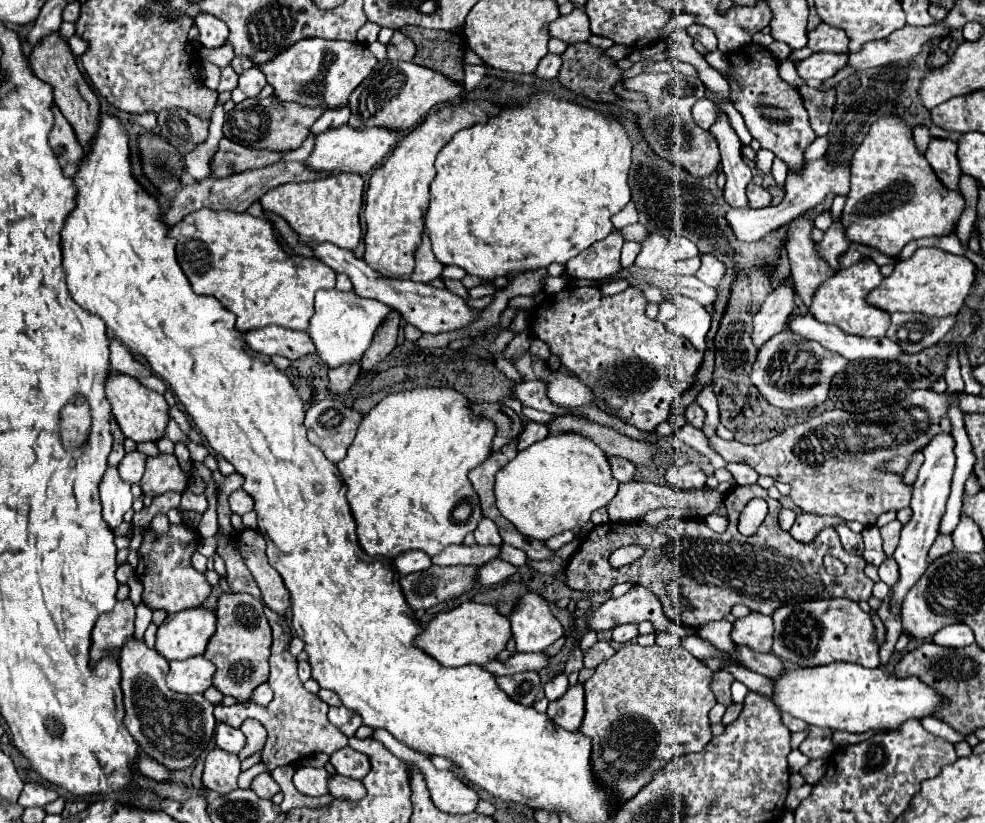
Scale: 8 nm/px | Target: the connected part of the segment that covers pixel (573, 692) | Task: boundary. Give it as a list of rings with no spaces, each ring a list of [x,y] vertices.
[[[581,684],[571,686],[569,692],[565,694],[565,698],[561,698],[557,702],[549,702],[547,714],[557,726],[561,726],[565,730],[571,730],[571,732],[577,732],[583,724],[583,718],[585,718],[583,686]]]

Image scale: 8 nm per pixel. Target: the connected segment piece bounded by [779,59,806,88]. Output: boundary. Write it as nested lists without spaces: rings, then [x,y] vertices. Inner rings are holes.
[[[788,59],[780,62],[779,75],[783,80],[797,88],[806,84],[805,81],[798,76],[795,65]]]

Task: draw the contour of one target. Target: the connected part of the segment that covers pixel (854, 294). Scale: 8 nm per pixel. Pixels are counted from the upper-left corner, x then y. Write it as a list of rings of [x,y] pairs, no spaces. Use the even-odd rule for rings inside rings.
[[[863,258],[857,264],[853,264],[847,270],[839,270],[831,280],[821,284],[821,290],[817,290],[813,304],[809,308],[809,314],[813,314],[819,322],[835,324],[847,334],[855,336],[885,336],[891,324],[889,312],[883,312],[881,308],[867,302],[867,294],[881,284],[885,276],[881,274],[881,268],[873,262],[873,258]]]

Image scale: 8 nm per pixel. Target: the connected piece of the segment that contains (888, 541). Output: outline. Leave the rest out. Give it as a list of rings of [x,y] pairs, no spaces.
[[[893,520],[887,526],[881,528],[881,538],[883,538],[883,550],[887,556],[891,556],[897,548],[897,540],[899,540],[899,532],[901,532],[901,522]]]

